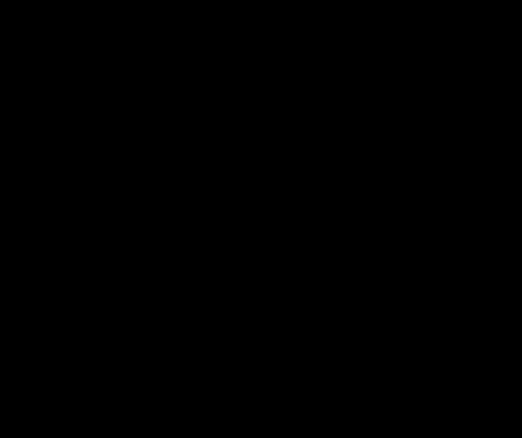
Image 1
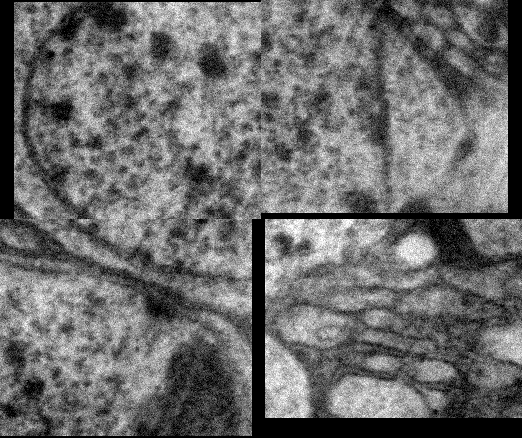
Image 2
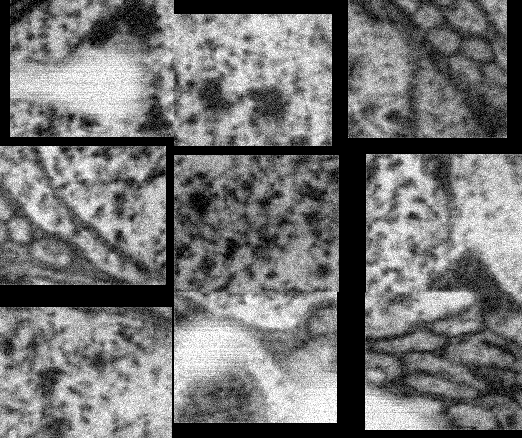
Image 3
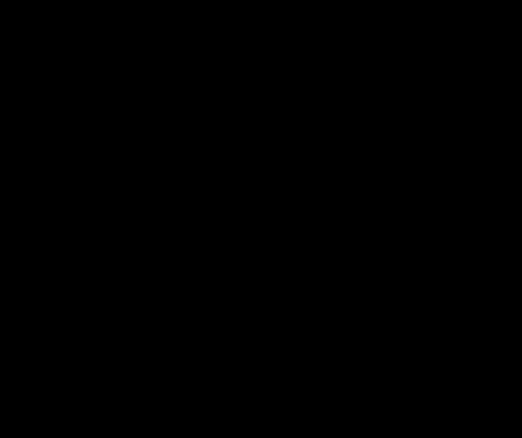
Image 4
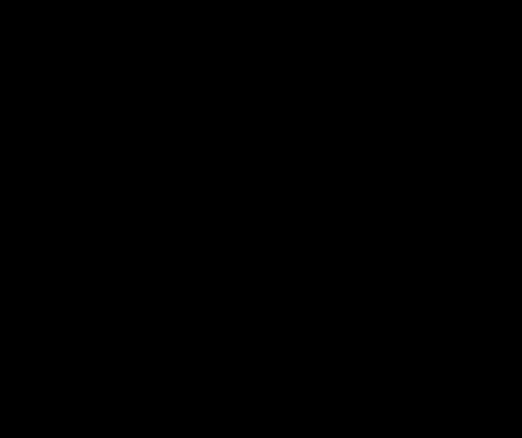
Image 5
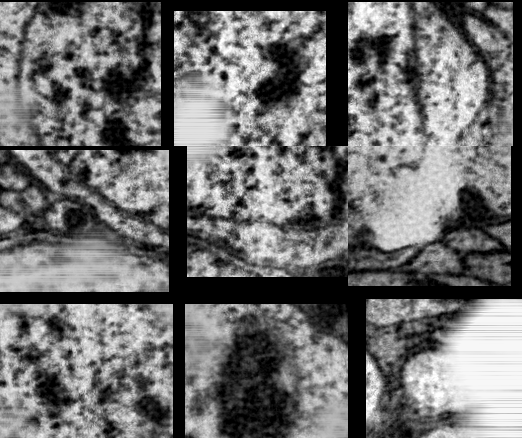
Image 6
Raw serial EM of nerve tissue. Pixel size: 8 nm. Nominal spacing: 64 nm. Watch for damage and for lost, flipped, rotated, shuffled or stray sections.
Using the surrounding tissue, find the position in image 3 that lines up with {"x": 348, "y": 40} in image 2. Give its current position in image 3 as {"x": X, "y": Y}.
{"x": 380, "y": 68}

